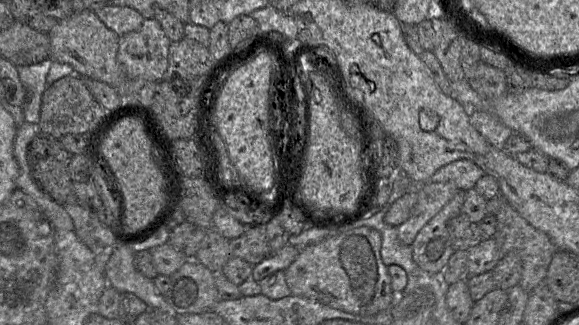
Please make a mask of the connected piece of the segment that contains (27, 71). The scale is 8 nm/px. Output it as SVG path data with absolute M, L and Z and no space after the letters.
M48 58L38 64L17 67L18 76L25 89L25 102L22 106L24 122L38 124L42 95L47 88L46 78L53 62Z

